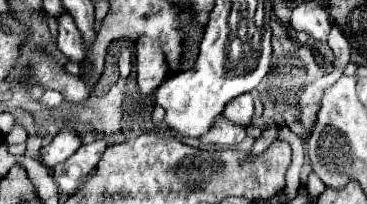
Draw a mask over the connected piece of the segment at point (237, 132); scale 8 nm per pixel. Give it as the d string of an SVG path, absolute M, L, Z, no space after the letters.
M219 116L215 118L215 124L211 126L211 130L201 136L201 140L205 144L221 144L221 146L231 148L231 146L237 146L245 136L247 136L245 126L231 122L225 116Z

